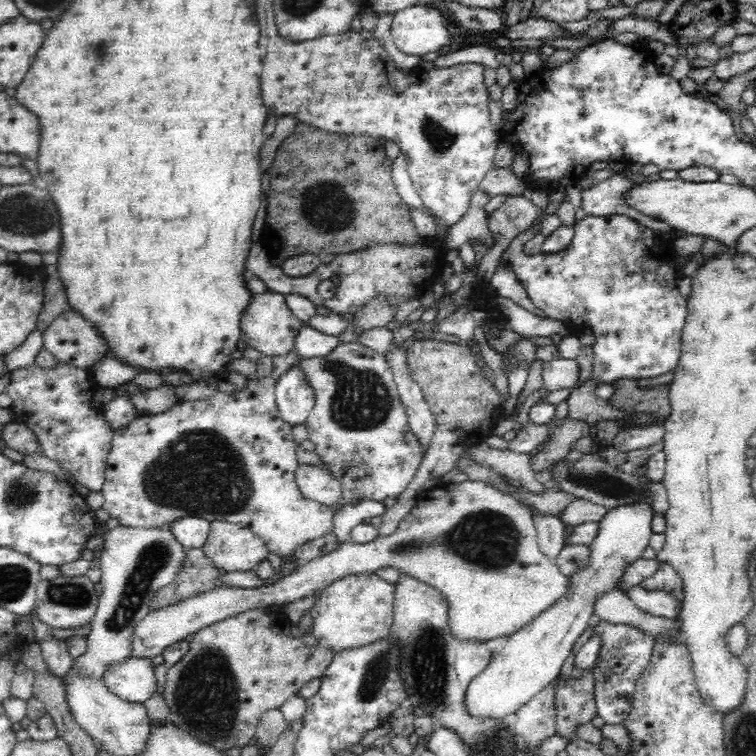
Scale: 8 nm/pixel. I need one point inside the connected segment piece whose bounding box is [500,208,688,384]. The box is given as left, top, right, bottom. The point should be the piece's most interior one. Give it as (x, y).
(616, 277)

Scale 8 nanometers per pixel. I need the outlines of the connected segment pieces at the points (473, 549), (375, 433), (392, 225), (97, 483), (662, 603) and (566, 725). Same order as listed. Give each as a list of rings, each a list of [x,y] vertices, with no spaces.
[[[466,479],[464,482],[445,483],[427,491],[422,490],[418,498],[417,503],[391,535],[380,535],[376,540],[364,544],[346,540],[334,552],[298,565],[272,585],[255,588],[224,586],[218,590],[186,598],[174,606],[150,611],[136,626],[133,657],[152,659],[162,655],[170,644],[184,640],[190,633],[220,623],[228,617],[236,616],[237,613],[252,608],[267,607],[268,604],[283,606],[302,598],[310,598],[341,577],[364,572],[374,574],[380,568],[396,568],[401,573],[407,573],[408,576],[432,585],[441,592],[447,601],[451,632],[460,641],[486,642],[497,637],[510,637],[565,596],[569,577],[564,576],[555,561],[540,550],[531,511],[516,497],[485,482]]]
[[[341,341],[328,356],[299,359],[299,366],[305,374],[305,382],[316,393],[314,408],[306,420],[308,438],[316,444],[320,458],[330,468],[329,474],[334,474],[334,479],[341,484],[341,498],[329,510],[334,514],[340,507],[346,506],[344,502],[354,494],[378,502],[390,497],[397,498],[412,482],[423,456],[416,437],[408,427],[394,373],[386,358],[362,343]]]
[[[298,123],[295,126],[294,132],[288,136],[282,144],[278,145],[273,165],[269,170],[272,188],[268,188],[266,220],[260,241],[271,251],[272,255],[278,255],[282,259],[282,262],[284,259],[306,253],[318,255],[320,258],[330,253],[335,253],[336,255],[350,254],[352,251],[370,248],[370,246],[374,246],[374,244],[414,246],[414,244],[422,240],[422,237],[410,217],[409,206],[404,202],[394,185],[391,176],[392,163],[393,161],[390,160],[390,158],[387,158],[387,155],[385,154],[385,144],[380,144],[378,137],[356,133],[340,134],[340,132],[328,134],[328,132],[324,132],[320,130],[320,128],[310,124]]]
[[[66,363],[48,369],[40,368],[35,364],[29,365],[28,368],[14,369],[10,375],[12,375],[12,382],[8,384],[6,393],[11,398],[10,407],[13,410],[15,422],[24,424],[29,430],[32,430],[33,434],[36,434],[42,454],[64,467],[75,483],[82,484],[89,491],[98,492],[105,479],[107,458],[110,448],[112,448],[114,433],[102,416],[103,407],[100,407],[100,410],[94,410],[88,400],[90,394],[100,386],[88,380],[86,370]]]
[[[636,585],[624,590],[624,593],[644,612],[675,619],[680,612],[680,602],[660,590],[648,590]]]
[[[592,668],[585,671],[585,674],[579,681],[570,680],[569,684],[561,682],[558,677],[556,684],[556,736],[561,736],[564,739],[576,737],[575,726],[588,722],[588,720],[597,714],[596,707],[594,707],[594,687],[592,687]]]

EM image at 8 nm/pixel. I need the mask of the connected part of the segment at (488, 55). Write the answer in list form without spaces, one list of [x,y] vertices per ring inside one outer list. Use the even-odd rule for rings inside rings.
[[[488,45],[461,46],[453,53],[439,55],[431,65],[434,69],[441,69],[457,64],[480,63],[497,70],[501,64],[496,60],[496,51],[497,48]]]

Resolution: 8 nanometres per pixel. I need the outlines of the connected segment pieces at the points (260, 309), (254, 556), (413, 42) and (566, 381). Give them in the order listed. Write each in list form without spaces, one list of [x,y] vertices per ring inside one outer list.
[[[274,292],[253,295],[252,300],[241,316],[241,338],[249,348],[253,348],[263,356],[275,358],[294,351],[294,338],[308,324],[298,320],[285,303],[285,295]]]
[[[222,520],[211,522],[203,549],[212,564],[225,573],[254,570],[269,554],[264,539],[250,529]]]
[[[414,5],[394,13],[390,31],[398,49],[421,57],[461,39],[450,23],[436,7]]]
[[[560,358],[546,361],[542,368],[543,388],[547,392],[572,389],[579,375],[579,366],[575,360]]]

